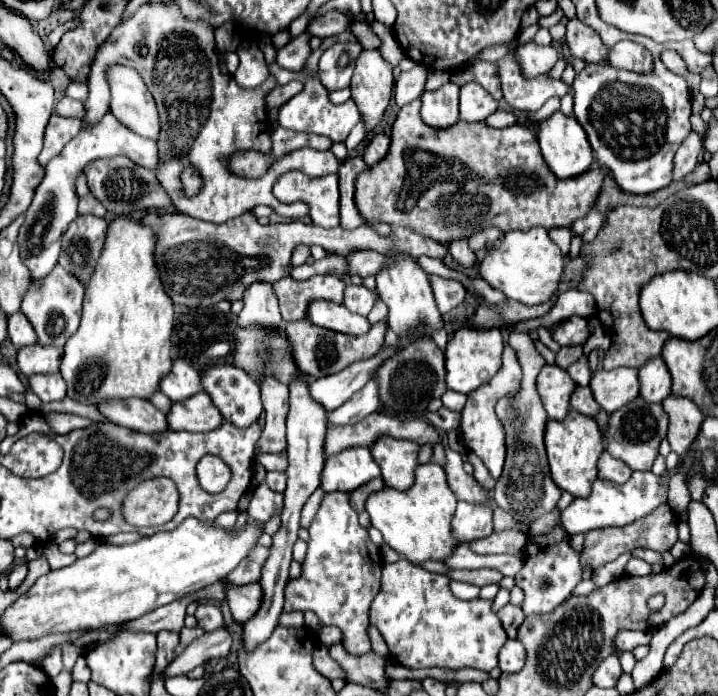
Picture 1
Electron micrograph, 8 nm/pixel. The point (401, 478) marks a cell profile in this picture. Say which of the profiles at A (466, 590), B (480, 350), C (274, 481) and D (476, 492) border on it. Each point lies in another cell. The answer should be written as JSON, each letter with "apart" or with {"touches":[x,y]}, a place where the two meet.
{"A":"apart","B":"apart","C":"apart","D":"apart"}

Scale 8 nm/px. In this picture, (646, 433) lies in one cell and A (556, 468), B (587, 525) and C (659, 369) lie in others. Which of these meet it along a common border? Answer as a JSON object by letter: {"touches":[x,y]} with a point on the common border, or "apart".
{"A":{"touches":[604,441]},"B":{"touches":[641,470]},"C":{"touches":[648,400]}}

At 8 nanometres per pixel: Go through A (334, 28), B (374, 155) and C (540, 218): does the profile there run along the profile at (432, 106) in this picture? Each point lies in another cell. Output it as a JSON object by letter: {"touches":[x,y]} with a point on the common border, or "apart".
{"A":"apart","B":"apart","C":{"touches":[428,124]}}

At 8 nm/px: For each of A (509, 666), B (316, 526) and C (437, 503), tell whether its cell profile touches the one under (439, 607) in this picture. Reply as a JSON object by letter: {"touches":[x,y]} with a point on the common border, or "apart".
{"A":{"touches":[499,651]},"B":{"touches":[377,593]},"C":{"touches":[409,561]}}

